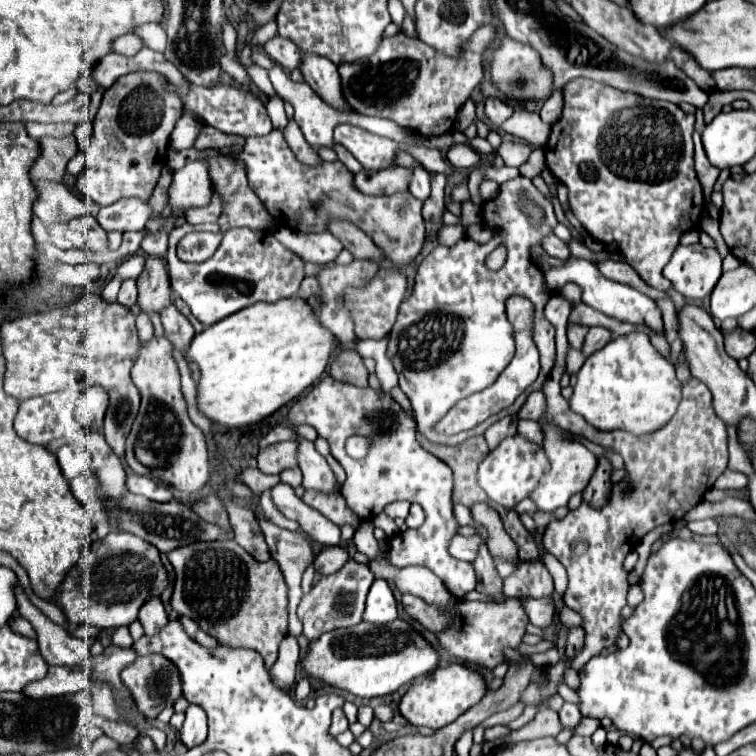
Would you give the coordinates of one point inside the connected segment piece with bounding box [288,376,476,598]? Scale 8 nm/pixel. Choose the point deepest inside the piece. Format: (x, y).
(397, 468)

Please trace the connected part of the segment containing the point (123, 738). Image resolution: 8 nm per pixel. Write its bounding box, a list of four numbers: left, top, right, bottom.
[96,718,136,746]

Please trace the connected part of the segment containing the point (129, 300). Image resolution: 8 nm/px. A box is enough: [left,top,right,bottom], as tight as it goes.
[118,280,136,308]

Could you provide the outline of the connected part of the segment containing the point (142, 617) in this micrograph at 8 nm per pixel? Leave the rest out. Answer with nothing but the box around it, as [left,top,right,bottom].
[138,596,168,634]

